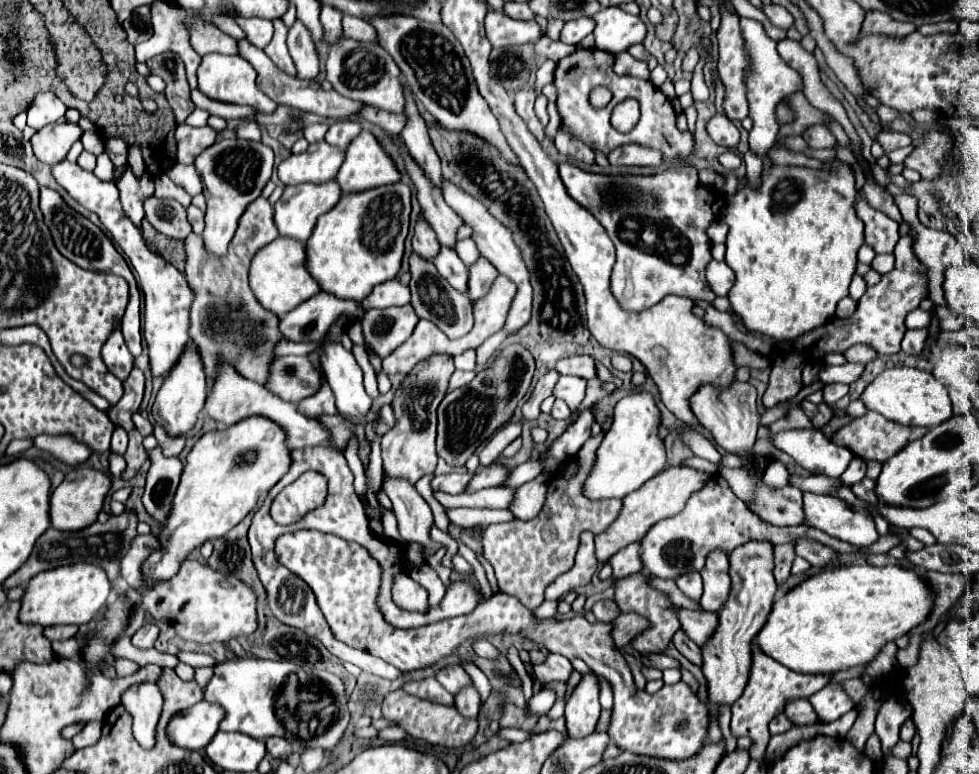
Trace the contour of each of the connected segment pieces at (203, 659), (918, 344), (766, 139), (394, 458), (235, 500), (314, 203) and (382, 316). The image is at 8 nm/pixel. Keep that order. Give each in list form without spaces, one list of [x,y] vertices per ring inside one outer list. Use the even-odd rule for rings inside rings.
[[[178,653],[176,655],[182,663],[186,663],[186,665],[190,665],[190,667],[204,667],[204,665],[208,665],[208,667],[212,667],[216,661],[210,657],[210,655],[204,655],[204,653]]]
[[[918,329],[918,331],[906,331],[904,339],[902,339],[902,351],[906,355],[920,355],[924,349],[924,341],[928,337],[926,329]]]
[[[740,17],[740,29],[742,29],[742,37],[746,37],[746,53],[750,53],[750,73],[746,73],[750,119],[754,121],[750,129],[750,149],[756,151],[764,159],[764,167],[770,167],[770,161],[766,161],[766,151],[774,145],[776,135],[778,135],[778,121],[774,121],[774,109],[778,101],[782,101],[784,95],[802,89],[802,77],[794,69],[790,69],[782,61],[782,57],[778,57],[776,41],[772,41],[764,33],[762,23],[748,17]]]
[[[434,355],[426,361],[422,361],[420,365],[416,365],[412,369],[412,373],[406,375],[402,387],[396,391],[394,401],[392,401],[392,409],[396,415],[396,427],[392,431],[388,431],[386,435],[382,435],[382,459],[384,459],[386,473],[390,473],[394,477],[406,477],[412,483],[416,483],[422,475],[434,473],[434,469],[436,469],[436,409],[438,409],[440,401],[444,399],[448,379],[452,373],[454,373],[452,357],[450,355]]]
[[[246,417],[230,429],[204,433],[186,457],[184,473],[174,495],[172,513],[162,527],[162,553],[152,553],[142,571],[146,583],[154,579],[170,579],[176,575],[180,561],[208,539],[226,535],[236,527],[258,503],[262,491],[270,491],[290,469],[290,449],[282,425],[268,417]]]
[[[336,181],[330,183],[302,183],[302,185],[294,185],[294,187],[286,187],[282,197],[276,201],[274,205],[274,221],[278,227],[278,233],[282,237],[294,237],[296,241],[306,241],[312,235],[312,229],[316,225],[316,219],[322,213],[328,213],[340,199],[340,187]]]
[[[388,307],[388,309],[370,309],[364,313],[360,325],[364,329],[364,337],[368,345],[380,355],[386,357],[400,343],[404,343],[418,323],[418,315],[414,307]]]

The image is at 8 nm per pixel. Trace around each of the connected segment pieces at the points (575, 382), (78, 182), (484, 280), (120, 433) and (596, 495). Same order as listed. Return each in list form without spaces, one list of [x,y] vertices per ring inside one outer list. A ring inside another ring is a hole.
[[[562,375],[556,383],[554,397],[564,399],[570,405],[570,409],[574,411],[578,407],[578,401],[582,401],[584,391],[586,391],[586,379],[576,377],[576,375]]]
[[[60,161],[58,165],[52,167],[52,173],[56,181],[74,197],[80,205],[84,205],[88,211],[94,211],[104,227],[110,231],[114,241],[120,245],[124,255],[130,259],[134,271],[138,273],[138,283],[144,293],[144,337],[150,349],[150,365],[152,365],[152,375],[168,375],[168,371],[174,367],[178,361],[180,353],[184,351],[186,343],[190,341],[188,327],[190,327],[190,305],[194,301],[194,291],[190,289],[186,277],[182,271],[178,271],[172,263],[168,263],[162,255],[154,253],[138,225],[134,225],[126,213],[122,213],[120,197],[118,197],[118,187],[114,181],[102,181],[98,179],[92,171],[84,173],[84,169],[78,163],[70,161]]]
[[[480,257],[474,265],[468,267],[470,273],[470,281],[468,281],[468,295],[472,301],[480,299],[482,295],[486,295],[486,291],[490,289],[492,281],[496,279],[498,271],[494,269],[494,265],[490,261],[486,261],[484,257]]]
[[[120,426],[115,427],[114,435],[112,435],[112,447],[110,451],[116,455],[124,455],[126,447],[128,447],[128,431]]]
[[[632,393],[620,399],[614,407],[614,423],[604,441],[596,449],[596,459],[582,491],[592,501],[600,499],[624,499],[628,493],[640,489],[650,477],[658,475],[666,467],[664,443],[658,437],[660,411],[654,405],[650,393]]]

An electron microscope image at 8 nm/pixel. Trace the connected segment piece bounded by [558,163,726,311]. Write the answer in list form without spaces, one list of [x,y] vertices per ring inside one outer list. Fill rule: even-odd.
[[[560,163],[560,177],[574,201],[586,207],[606,229],[608,237],[616,247],[616,265],[612,271],[612,293],[618,305],[626,311],[642,311],[656,305],[662,297],[674,293],[688,297],[692,301],[712,303],[714,291],[706,285],[706,265],[712,261],[710,239],[706,235],[708,225],[720,215],[722,201],[726,201],[716,191],[706,189],[698,181],[698,171],[694,167],[670,167],[660,175],[650,177],[620,177],[620,175],[596,175],[586,173],[570,163]]]

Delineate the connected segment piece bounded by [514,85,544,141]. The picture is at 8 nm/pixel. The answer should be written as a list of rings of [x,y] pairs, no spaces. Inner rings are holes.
[[[528,85],[524,87],[522,91],[516,93],[516,99],[514,99],[514,107],[516,107],[516,113],[526,121],[530,133],[538,139],[538,141],[544,141],[544,127],[540,125],[536,113],[534,113],[534,101],[536,101],[536,93],[534,93],[534,87]]]

